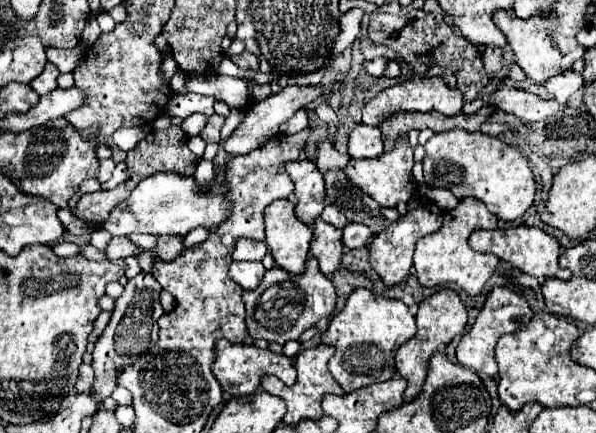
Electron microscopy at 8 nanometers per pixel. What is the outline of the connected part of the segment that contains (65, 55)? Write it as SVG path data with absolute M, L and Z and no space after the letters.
M76 46L72 50L60 50L60 48L46 48L48 60L60 70L60 72L72 72L80 58L82 58L82 46Z

